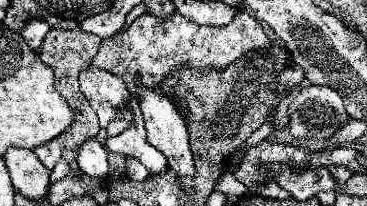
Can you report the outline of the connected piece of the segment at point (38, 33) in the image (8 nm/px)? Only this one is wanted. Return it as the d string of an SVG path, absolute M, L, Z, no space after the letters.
M32 18L30 22L26 22L26 26L24 26L24 30L22 30L22 38L24 38L24 40L28 42L28 46L38 54L48 30L50 30L50 26L48 26L46 22Z

